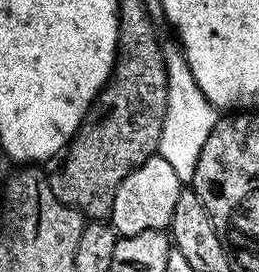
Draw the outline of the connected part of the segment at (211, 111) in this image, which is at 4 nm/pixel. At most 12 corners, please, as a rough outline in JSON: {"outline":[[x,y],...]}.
{"outline":[[164,46],[167,111],[157,153],[182,183],[219,110],[184,52]]}

